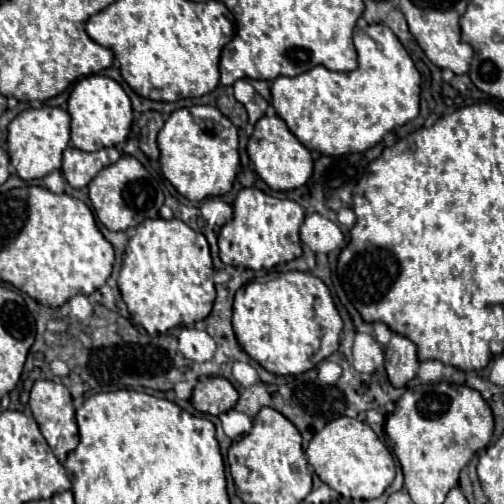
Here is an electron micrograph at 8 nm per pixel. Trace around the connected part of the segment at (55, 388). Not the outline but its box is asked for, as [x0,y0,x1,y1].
[30,380,80,462]

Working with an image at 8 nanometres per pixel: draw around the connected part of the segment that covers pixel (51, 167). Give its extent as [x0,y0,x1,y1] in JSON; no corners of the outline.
[8,106,70,180]

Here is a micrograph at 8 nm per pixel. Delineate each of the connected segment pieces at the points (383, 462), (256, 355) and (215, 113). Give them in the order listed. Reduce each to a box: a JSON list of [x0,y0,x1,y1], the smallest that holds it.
[[306,416,397,500],[234,272,342,376],[158,106,238,202]]

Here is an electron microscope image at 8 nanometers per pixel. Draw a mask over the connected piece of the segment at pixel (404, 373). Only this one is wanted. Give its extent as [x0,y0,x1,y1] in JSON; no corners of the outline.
[386,334,420,388]

